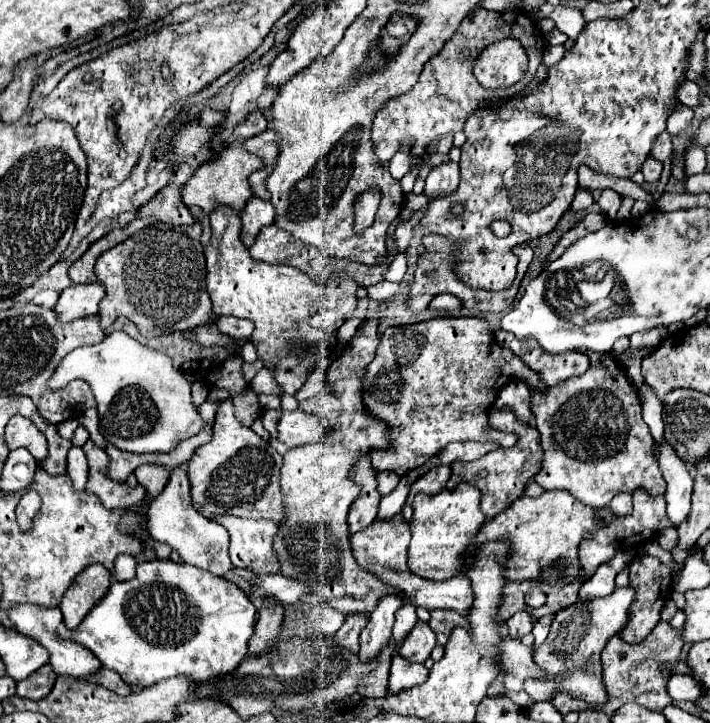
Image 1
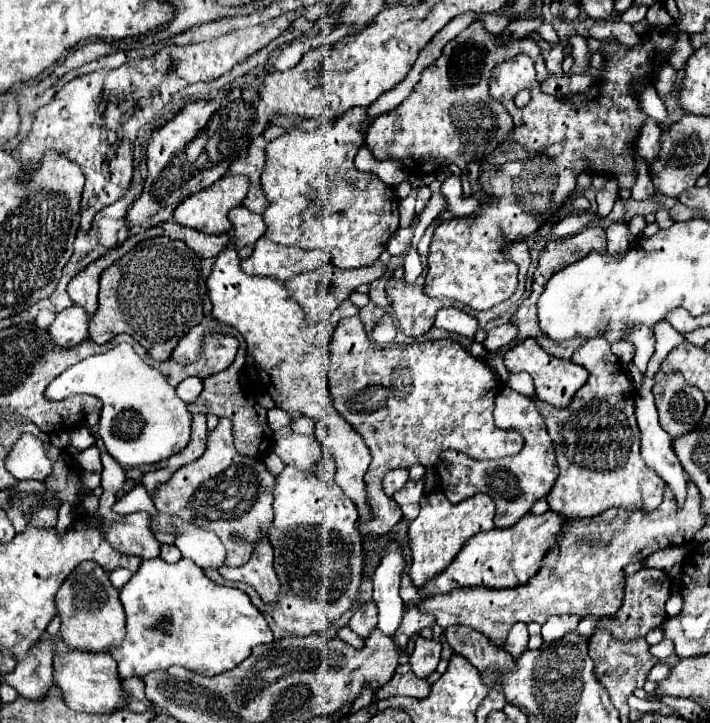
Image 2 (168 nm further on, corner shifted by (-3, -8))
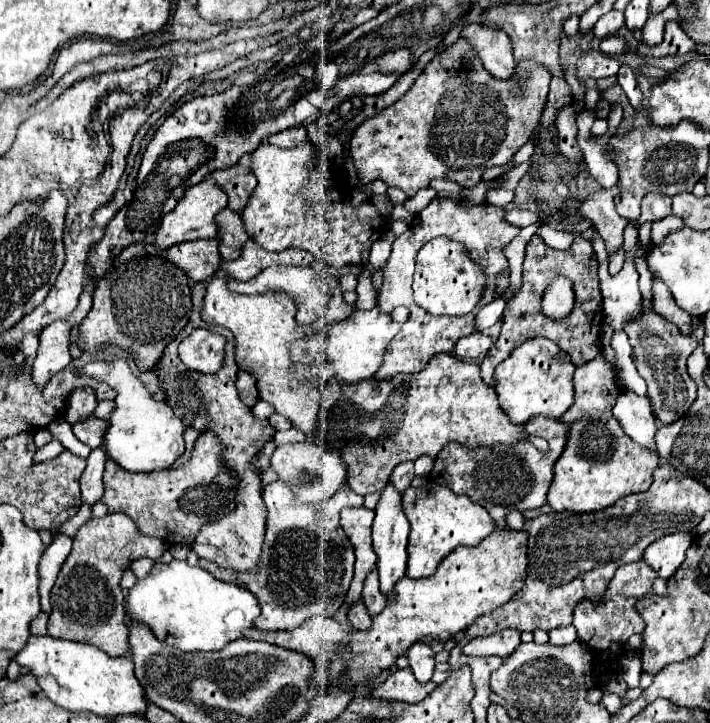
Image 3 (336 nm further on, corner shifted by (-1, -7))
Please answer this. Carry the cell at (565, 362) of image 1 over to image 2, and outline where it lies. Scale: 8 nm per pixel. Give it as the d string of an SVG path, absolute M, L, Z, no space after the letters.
M526 339L522 343L518 343L516 347L508 349L504 353L504 367L512 373L518 371L528 371L534 379L534 387L536 387L536 395L538 399L554 405L554 407L566 407L570 403L570 397L574 397L574 393L586 383L588 371L582 365L576 365L568 359L558 359L552 357L550 353L546 353L534 339Z

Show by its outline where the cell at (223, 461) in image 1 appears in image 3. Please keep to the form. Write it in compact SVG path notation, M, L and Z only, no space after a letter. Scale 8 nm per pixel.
M204 432L198 436L190 460L172 470L134 474L108 458L104 470L104 496L100 502L108 506L108 514L124 512L130 516L142 536L156 536L170 544L190 546L208 520L218 520L234 510L236 484L236 476L232 476L220 460L220 440L216 440L212 432Z

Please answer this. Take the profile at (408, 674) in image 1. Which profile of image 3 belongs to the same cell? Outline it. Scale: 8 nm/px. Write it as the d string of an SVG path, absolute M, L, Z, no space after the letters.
M404 668L404 670L396 670L386 682L372 688L370 696L372 698L386 698L386 700L400 700L400 702L412 704L412 702L424 700L434 688L436 688L434 682L420 684L412 676L412 670Z

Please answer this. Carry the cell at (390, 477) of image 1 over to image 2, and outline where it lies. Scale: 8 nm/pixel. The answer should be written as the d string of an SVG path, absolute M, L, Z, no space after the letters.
M394 469L394 471L390 471L390 473L384 477L382 489L384 489L384 493L386 493L388 497L392 497L396 491L400 491L400 489L406 485L406 481L408 481L408 471L404 471L404 469Z

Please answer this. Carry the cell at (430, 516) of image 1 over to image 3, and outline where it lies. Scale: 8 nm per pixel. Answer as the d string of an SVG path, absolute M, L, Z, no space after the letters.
M428 482L418 488L408 488L404 492L404 512L410 520L410 540L408 540L408 578L426 578L436 572L436 566L456 548L456 546L476 546L494 528L494 520L488 512L468 500L466 496L454 494L450 488Z

